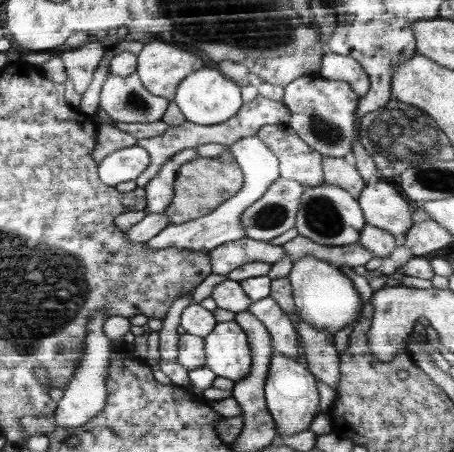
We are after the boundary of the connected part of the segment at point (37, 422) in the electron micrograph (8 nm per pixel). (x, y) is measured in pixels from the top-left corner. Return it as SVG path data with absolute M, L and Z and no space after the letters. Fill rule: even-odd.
M99 310L91 317L87 325L86 346L82 365L76 369L75 376L71 378L68 386L63 390L63 396L58 402L58 408L52 416L24 416L19 420L21 429L29 436L48 434L59 428L80 427L95 414L98 414L106 404L109 391L105 380L112 362L112 340L108 339L102 330L104 322L110 317L107 310Z

